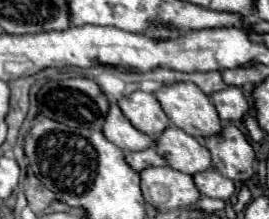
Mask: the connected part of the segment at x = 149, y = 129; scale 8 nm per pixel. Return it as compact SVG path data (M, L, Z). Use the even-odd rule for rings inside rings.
M135 91L129 97L119 99L119 107L131 125L149 137L157 137L169 123L159 101L151 93Z

